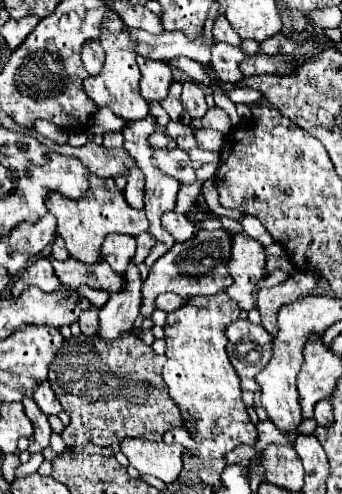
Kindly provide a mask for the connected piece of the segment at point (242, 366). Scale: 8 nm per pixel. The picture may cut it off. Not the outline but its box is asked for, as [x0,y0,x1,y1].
[227,320,271,392]

